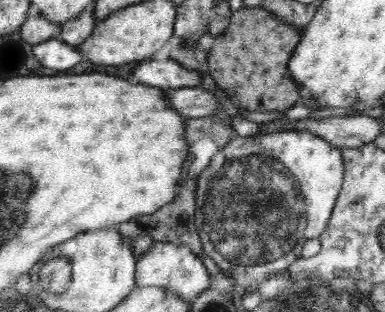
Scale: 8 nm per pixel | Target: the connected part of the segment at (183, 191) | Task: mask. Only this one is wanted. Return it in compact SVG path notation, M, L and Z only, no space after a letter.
M190 180L187 182L186 187L180 185L179 193L175 195L175 198L170 203L164 205L164 207L160 207L158 211L136 216L132 220L118 223L118 225L114 225L113 227L127 239L136 236L148 236L155 242L161 241L162 243L185 245L189 247L189 250L192 251L194 255L201 257L203 248L202 242L195 228L197 185L197 180Z

